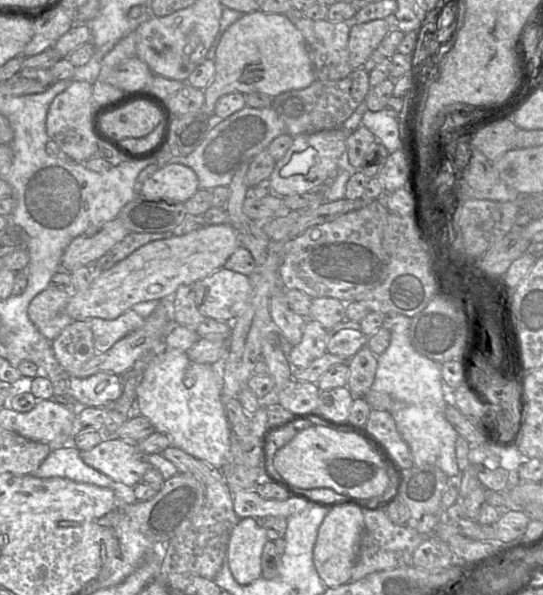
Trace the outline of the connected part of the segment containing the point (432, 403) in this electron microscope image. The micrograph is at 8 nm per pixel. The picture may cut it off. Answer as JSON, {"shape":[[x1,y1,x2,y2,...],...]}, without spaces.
{"shape":[[405,315,397,317,397,323,391,330,391,341,386,351,377,356,378,365,371,389,386,393,393,397,402,407,390,412,395,420,397,429,408,444,414,466,432,464,439,467,449,478,456,481,459,478,455,443,459,436,445,417,445,408,449,403,449,391,441,377,441,365,418,353,409,338,411,318]]}

